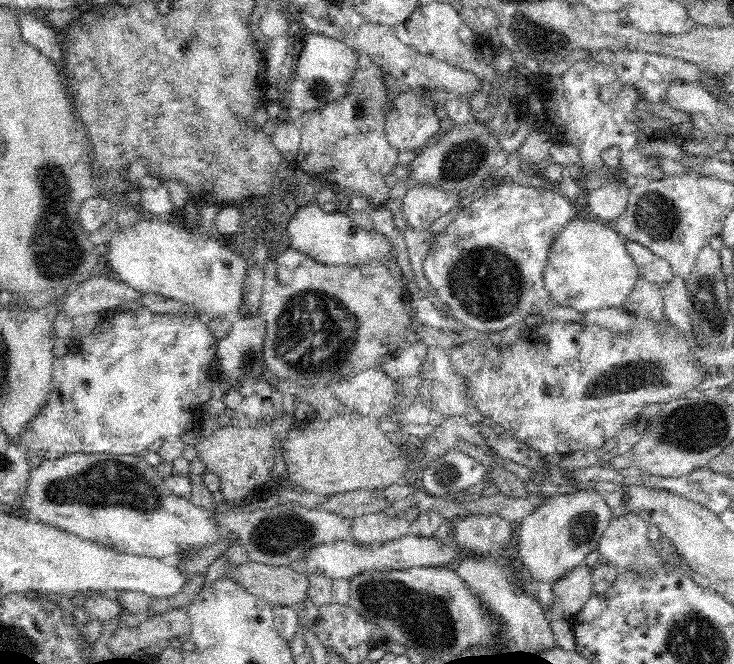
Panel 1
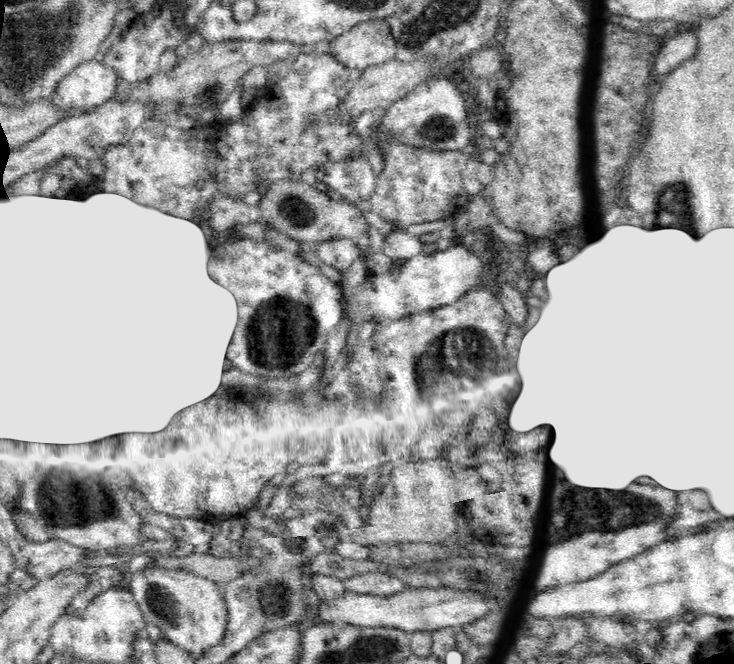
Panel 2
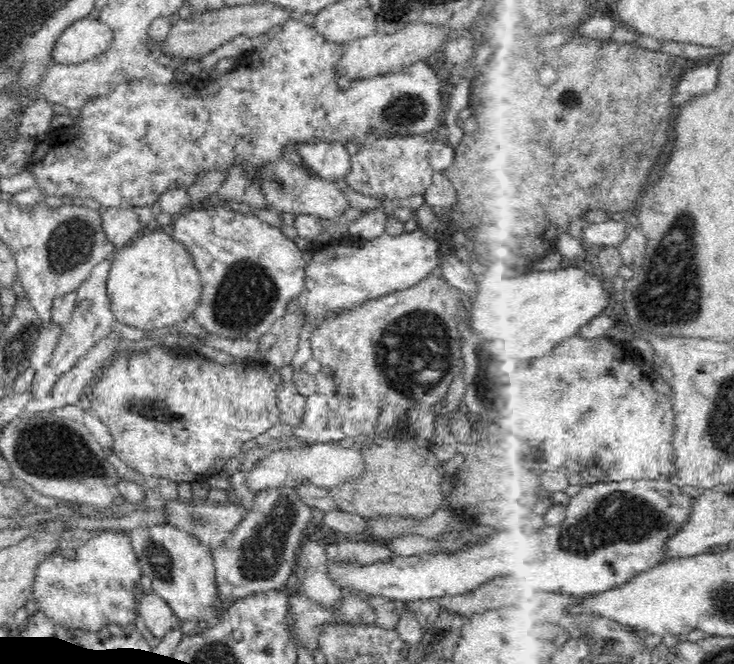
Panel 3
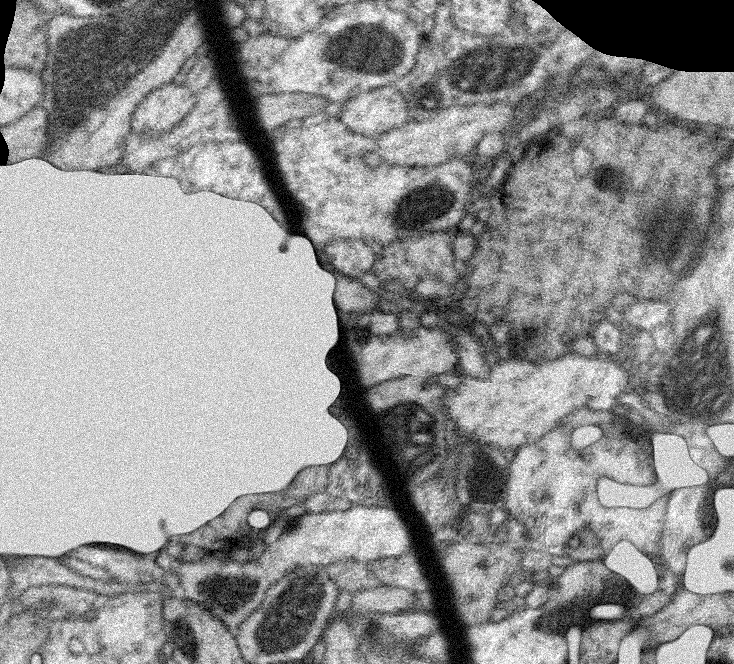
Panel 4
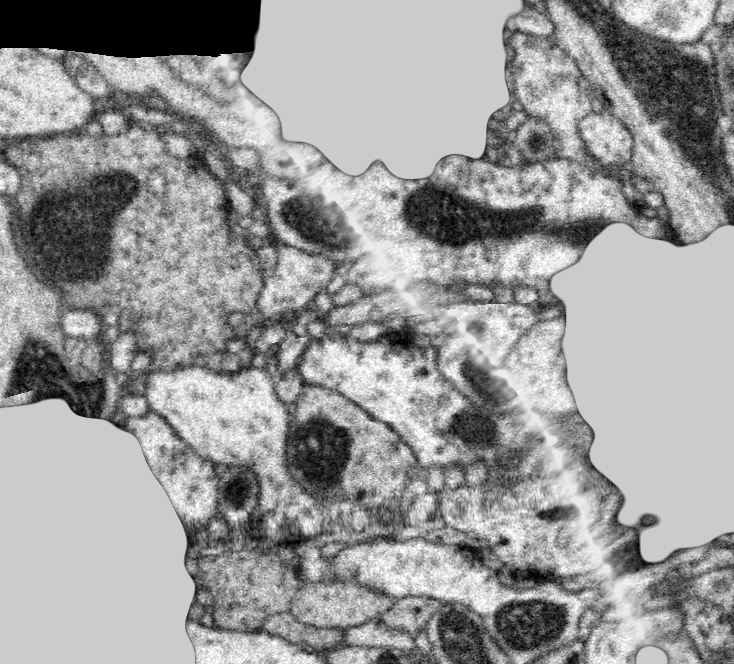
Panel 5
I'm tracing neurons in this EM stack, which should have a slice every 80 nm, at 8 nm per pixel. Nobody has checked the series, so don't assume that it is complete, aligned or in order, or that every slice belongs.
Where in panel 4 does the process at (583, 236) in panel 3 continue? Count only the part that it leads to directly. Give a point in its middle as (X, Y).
(645, 314)

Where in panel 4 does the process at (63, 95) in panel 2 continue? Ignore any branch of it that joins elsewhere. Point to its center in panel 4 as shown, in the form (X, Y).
(159, 111)

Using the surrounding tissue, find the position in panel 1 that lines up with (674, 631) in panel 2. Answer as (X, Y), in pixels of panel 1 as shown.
(50, 613)

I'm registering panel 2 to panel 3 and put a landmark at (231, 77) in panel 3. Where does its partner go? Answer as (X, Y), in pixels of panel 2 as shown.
(248, 114)

